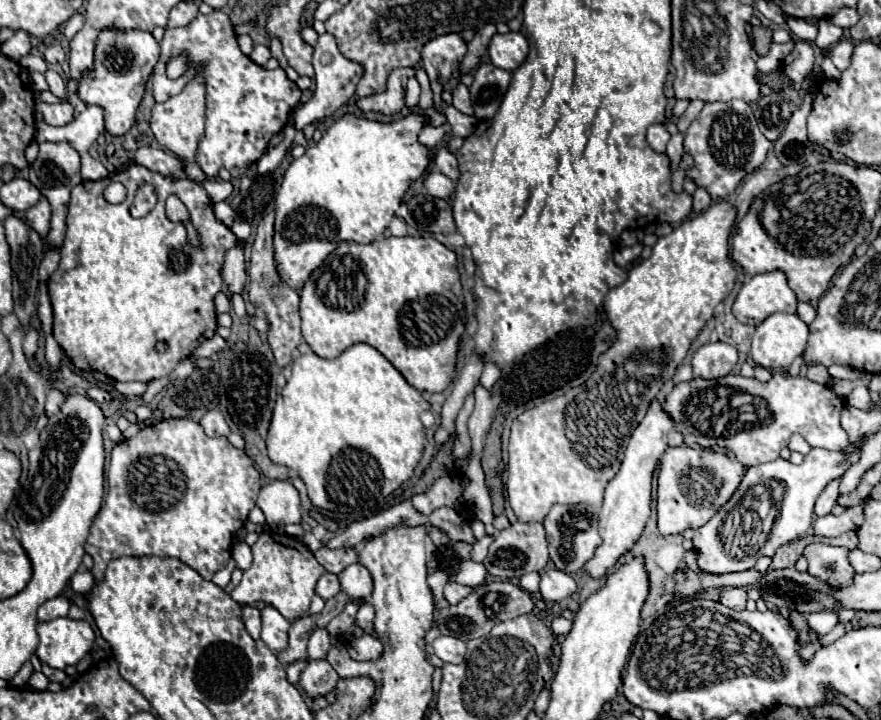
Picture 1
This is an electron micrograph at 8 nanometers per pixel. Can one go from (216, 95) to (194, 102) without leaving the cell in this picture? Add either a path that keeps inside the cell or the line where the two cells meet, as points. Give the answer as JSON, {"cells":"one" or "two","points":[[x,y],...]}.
{"cells":"two","points":[[199,72],[202,74],[206,89],[206,125],[203,138],[200,138],[196,160],[208,179]]}

